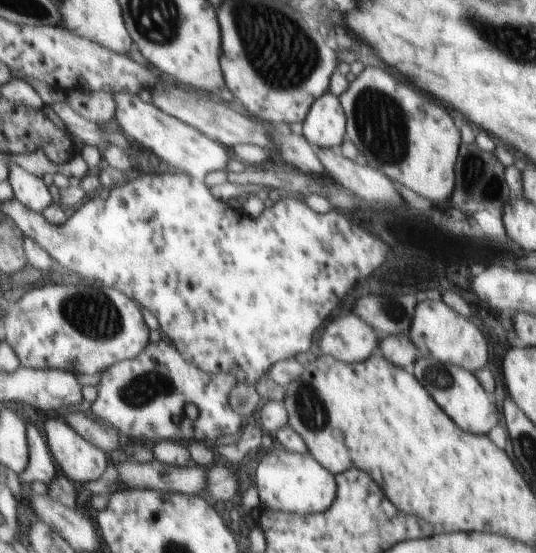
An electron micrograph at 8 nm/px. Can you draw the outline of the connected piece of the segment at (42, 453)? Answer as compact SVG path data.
M27 422L27 424L30 463L27 470L18 475L18 478L20 481L27 482L27 484L43 482L49 486L59 474L59 466L57 466L47 439L45 440L41 430L37 430L30 422Z

